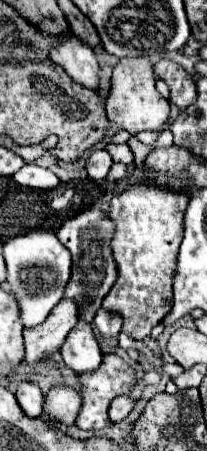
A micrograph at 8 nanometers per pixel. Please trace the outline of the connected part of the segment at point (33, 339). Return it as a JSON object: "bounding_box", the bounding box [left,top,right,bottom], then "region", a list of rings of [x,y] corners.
{"bounding_box":[24,300,78,368],"region":[[[60,300],[60,304],[48,314],[46,322],[32,330],[24,330],[24,344],[26,344],[26,364],[34,368],[56,352],[60,352],[60,344],[64,344],[68,332],[78,322],[78,310],[72,300]]]}

